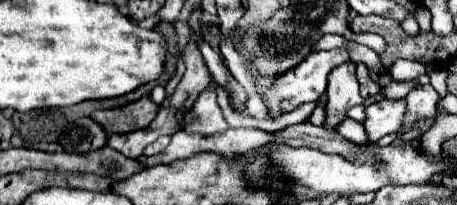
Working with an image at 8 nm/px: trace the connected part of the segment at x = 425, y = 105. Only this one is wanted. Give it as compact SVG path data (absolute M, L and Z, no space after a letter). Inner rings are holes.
M431 85L415 87L407 95L407 119L405 119L405 125L399 131L405 133L411 127L411 123L421 119L421 117L433 117L437 101L439 101L439 93Z

